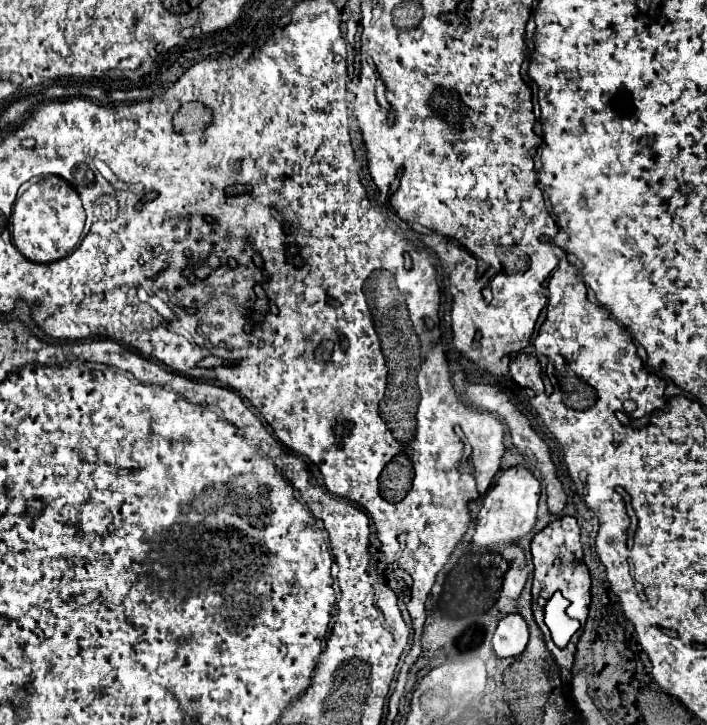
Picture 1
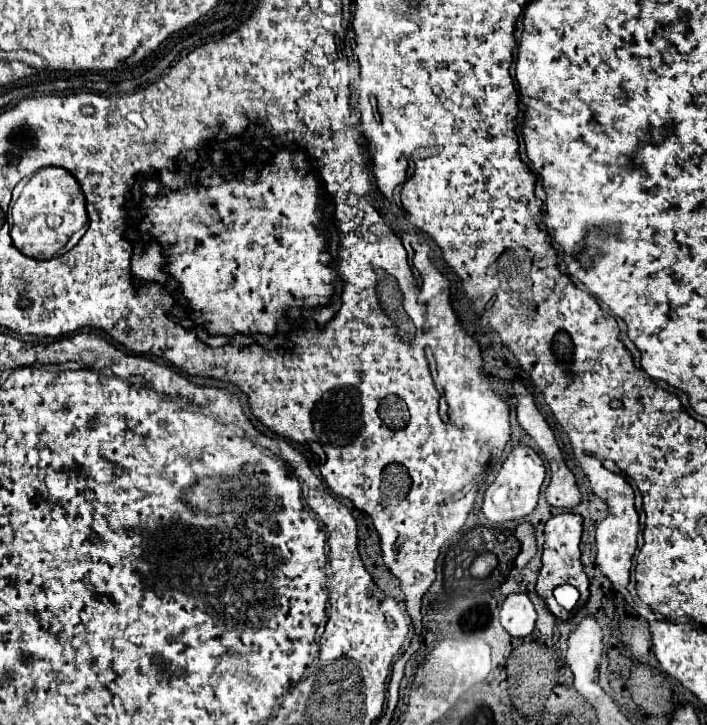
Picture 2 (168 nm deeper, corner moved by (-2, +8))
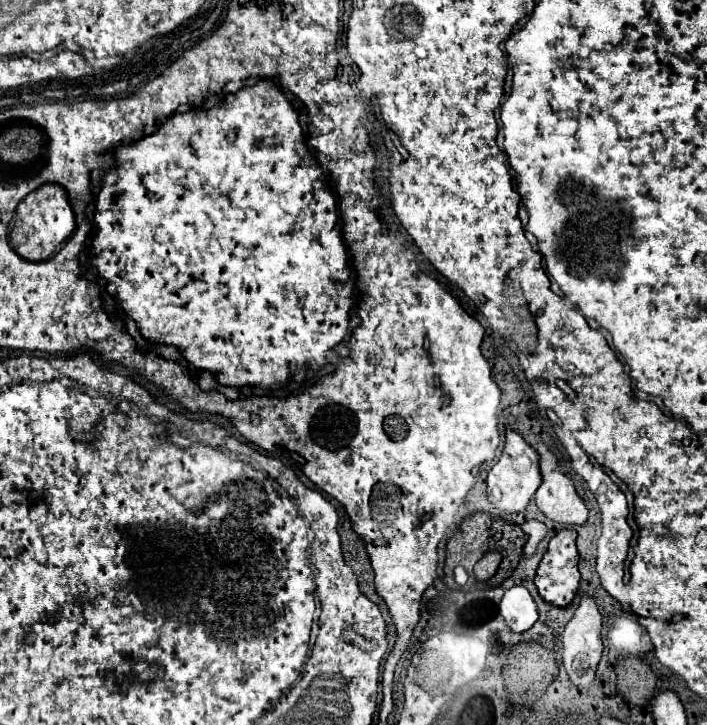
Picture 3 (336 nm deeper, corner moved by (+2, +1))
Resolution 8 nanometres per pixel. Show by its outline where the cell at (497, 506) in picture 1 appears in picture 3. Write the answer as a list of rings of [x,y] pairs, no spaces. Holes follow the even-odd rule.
[[[506,429],[506,445],[502,451],[500,461],[490,469],[488,473],[488,499],[490,503],[502,511],[502,513],[520,513],[530,503],[530,497],[534,497],[536,489],[542,483],[540,475],[540,457],[538,453],[512,429]]]

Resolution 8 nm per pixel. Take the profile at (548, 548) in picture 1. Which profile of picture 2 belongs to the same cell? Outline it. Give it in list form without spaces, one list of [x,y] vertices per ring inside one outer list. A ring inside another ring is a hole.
[[[566,512],[566,514],[558,514],[546,522],[546,530],[544,530],[546,542],[544,542],[544,550],[542,550],[542,570],[540,570],[540,578],[536,584],[536,592],[546,602],[550,612],[556,614],[560,620],[568,620],[570,614],[560,604],[556,604],[556,598],[552,594],[552,590],[556,586],[572,584],[580,592],[580,602],[588,600],[588,576],[580,562],[580,548],[578,548],[580,534],[582,534],[582,516],[580,514]]]

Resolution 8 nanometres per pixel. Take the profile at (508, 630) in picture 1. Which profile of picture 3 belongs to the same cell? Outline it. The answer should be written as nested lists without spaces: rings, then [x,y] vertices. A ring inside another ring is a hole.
[[[520,585],[504,593],[500,601],[500,615],[504,617],[506,625],[514,633],[528,631],[538,619],[538,611],[536,611],[536,603],[532,595],[528,593],[526,587],[520,587]]]

